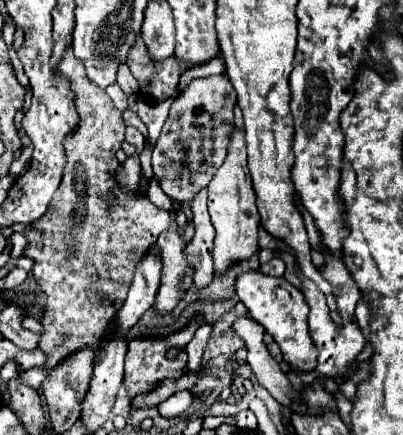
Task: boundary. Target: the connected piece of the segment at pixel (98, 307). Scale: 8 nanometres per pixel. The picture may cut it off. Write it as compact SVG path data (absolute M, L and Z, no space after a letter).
M67 47L63 53L63 59L59 63L59 71L69 77L73 93L77 95L77 111L81 117L79 127L67 137L65 141L65 153L67 153L67 165L63 173L63 181L59 189L53 195L53 201L47 209L47 213L33 223L33 229L25 233L29 239L29 249L27 257L35 261L33 267L33 277L41 285L41 289L47 295L47 309L43 313L41 325L43 325L43 335L39 349L47 353L47 365L45 367L55 367L57 361L67 357L71 351L77 351L81 347L91 347L95 349L101 341L101 337L107 331L107 325L111 323L113 315L119 311L123 305L127 291L133 283L133 275L137 269L137 263L143 259L143 255L155 245L157 237L171 227L171 215L159 207L155 207L147 197L127 193L119 187L115 179L115 171L119 167L119 161L115 159L117 149L121 149L123 143L123 133L125 141L135 145L135 153L141 155L145 139L135 127L127 127L123 123L121 111L113 105L105 89L97 87L87 79L83 63L73 55L73 49Z

